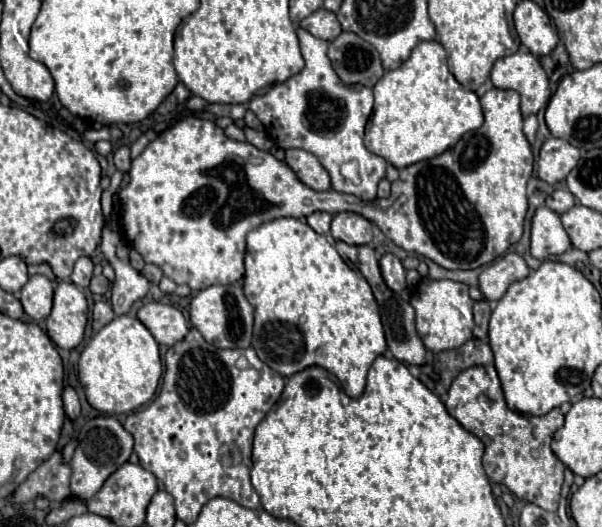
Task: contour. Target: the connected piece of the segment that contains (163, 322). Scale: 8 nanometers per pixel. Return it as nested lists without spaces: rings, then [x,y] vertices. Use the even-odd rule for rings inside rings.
[[[147,302],[137,310],[137,318],[153,334],[153,338],[165,346],[173,346],[189,332],[185,316],[171,304]]]

